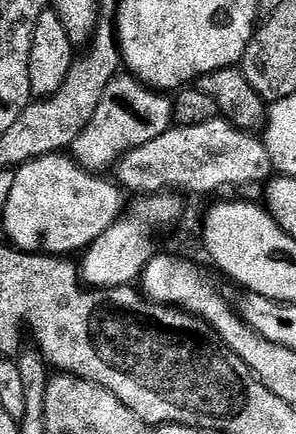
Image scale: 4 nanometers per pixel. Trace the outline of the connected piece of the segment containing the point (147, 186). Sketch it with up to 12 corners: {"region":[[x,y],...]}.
{"region":[[222,117],[173,126],[115,173],[140,195],[263,184],[264,141]]}

